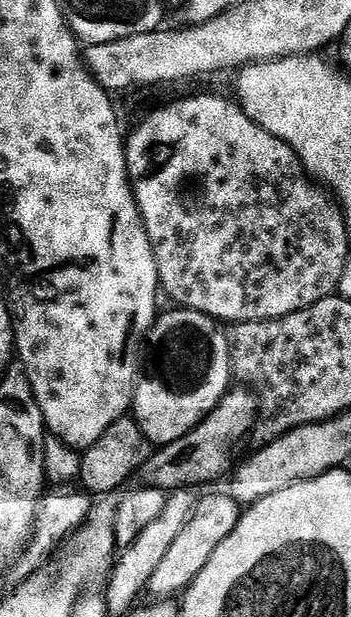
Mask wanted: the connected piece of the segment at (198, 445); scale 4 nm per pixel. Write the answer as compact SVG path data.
M243 388L230 389L229 393L221 399L221 405L215 407L194 430L187 432L187 436L183 436L171 444L160 447L149 457L149 462L139 475L140 481L145 481L142 483L154 490L172 492L172 490L185 490L188 486L205 486L208 482L219 481L221 477L224 479L235 466L235 461L233 462L233 449L240 444L244 437L247 438L250 435L258 413L257 399L252 393Z

